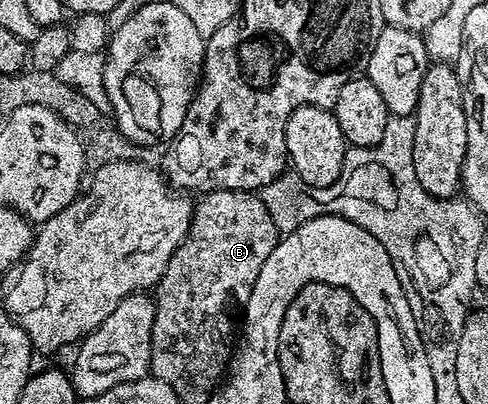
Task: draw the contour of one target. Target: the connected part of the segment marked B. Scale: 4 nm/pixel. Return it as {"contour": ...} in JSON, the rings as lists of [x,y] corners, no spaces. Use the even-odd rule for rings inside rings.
{"contour":[[[208,190],[194,204],[188,235],[172,251],[160,281],[154,286],[156,317],[152,326],[152,349],[156,358],[184,358],[194,370],[208,376],[223,375],[232,356],[232,315],[239,313],[248,303],[258,270],[276,249],[278,233],[270,218],[270,210],[261,202],[259,195],[230,190]]]}

